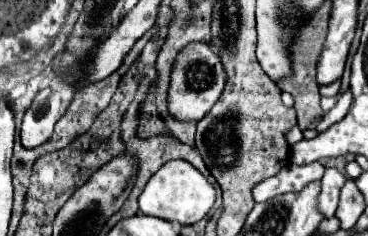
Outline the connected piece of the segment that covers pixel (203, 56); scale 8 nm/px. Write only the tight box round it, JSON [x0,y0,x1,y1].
[167,43,225,123]

